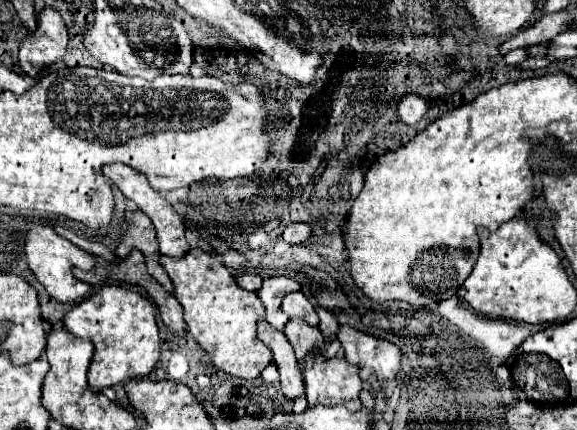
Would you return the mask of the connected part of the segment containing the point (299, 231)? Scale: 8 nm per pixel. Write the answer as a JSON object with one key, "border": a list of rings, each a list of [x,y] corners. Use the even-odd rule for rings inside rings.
{"border":[[[294,223],[294,225],[288,225],[282,233],[284,241],[290,243],[290,245],[302,245],[308,237],[310,237],[310,225],[308,223]]]}

